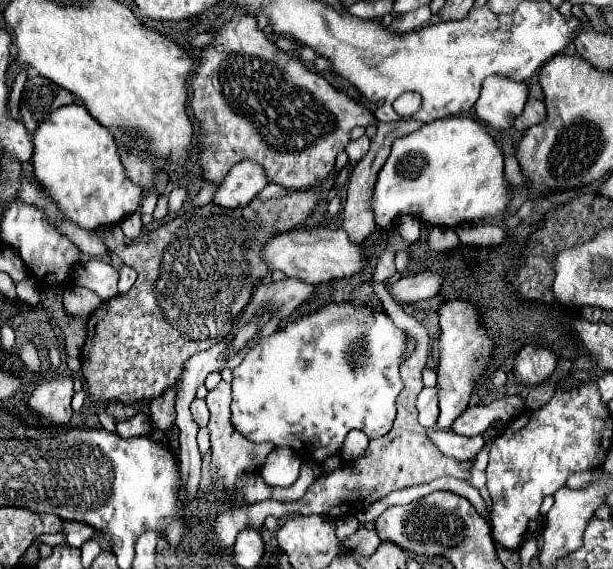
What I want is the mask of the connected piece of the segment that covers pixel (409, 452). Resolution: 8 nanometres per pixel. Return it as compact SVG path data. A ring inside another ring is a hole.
M374 283L376 295L378 295L386 313L393 323L408 333L408 339L416 343L414 351L400 363L400 377L404 383L404 389L400 391L396 399L398 415L394 419L392 429L378 439L370 439L364 455L358 455L356 459L344 463L342 467L320 475L306 491L306 495L298 501L292 503L280 503L280 501L260 501L252 505L238 507L234 511L228 511L228 519L234 523L236 533L240 533L246 527L258 529L268 515L286 519L292 515L328 515L328 517L340 517L340 515L358 515L364 511L370 503L384 499L388 493L406 489L412 485L422 485L430 483L438 477L456 477L456 479L468 479L468 471L472 463L458 463L454 459L444 457L438 447L428 439L428 433L420 423L416 421L418 411L416 411L416 399L418 393L422 391L422 369L426 367L428 357L428 333L427 330L396 303L387 291L384 291L384 283Z

